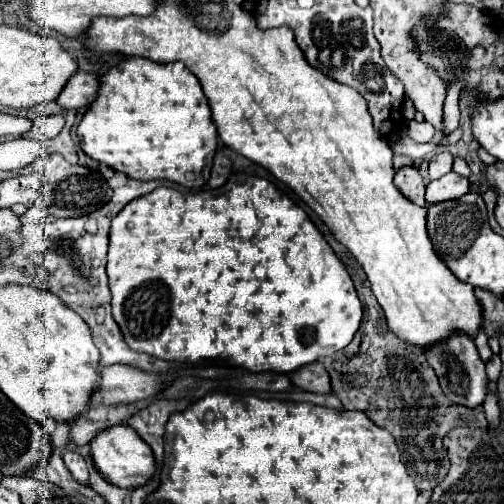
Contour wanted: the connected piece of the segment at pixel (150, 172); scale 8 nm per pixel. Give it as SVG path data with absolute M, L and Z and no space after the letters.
M129 57L125 69L111 69L101 77L101 89L93 73L77 71L57 103L65 109L91 105L77 127L81 149L113 171L137 181L165 179L185 189L201 189L209 181L219 137L199 79L181 61L161 65Z

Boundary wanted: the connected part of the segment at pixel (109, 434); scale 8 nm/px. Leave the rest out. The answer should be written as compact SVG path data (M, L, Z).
M127 425L111 427L103 433L99 433L91 441L91 457L99 473L107 483L113 483L117 487L141 487L155 475L155 457L153 451L147 447L147 443Z

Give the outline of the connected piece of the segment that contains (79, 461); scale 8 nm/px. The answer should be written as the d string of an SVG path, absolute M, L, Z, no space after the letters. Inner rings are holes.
M67 451L67 453L63 455L63 461L65 461L67 469L71 471L71 475L73 475L79 483L87 483L89 473L87 473L87 463L85 463L85 459L81 457L81 453L77 453L77 451Z

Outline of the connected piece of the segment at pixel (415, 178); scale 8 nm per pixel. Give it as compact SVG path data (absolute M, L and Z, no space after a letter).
M401 167L395 173L395 185L407 199L425 207L425 183L415 167Z

